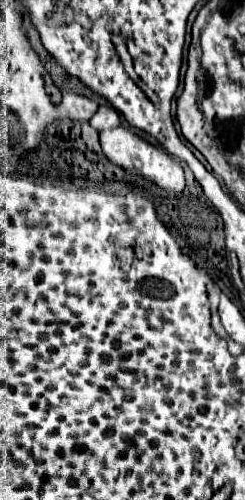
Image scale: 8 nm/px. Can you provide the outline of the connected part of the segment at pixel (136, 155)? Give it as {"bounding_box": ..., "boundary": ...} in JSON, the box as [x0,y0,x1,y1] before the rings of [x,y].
{"bounding_box":[100,126,184,194],"boundary":[[[118,126],[118,128],[112,128],[112,130],[104,130],[100,134],[100,144],[102,144],[104,156],[114,166],[130,170],[130,172],[154,182],[156,186],[160,186],[164,190],[170,190],[170,192],[176,192],[176,194],[184,190],[184,170],[182,170],[182,166],[168,152],[150,146],[146,140],[136,136],[132,130],[124,128],[124,126]]]}

